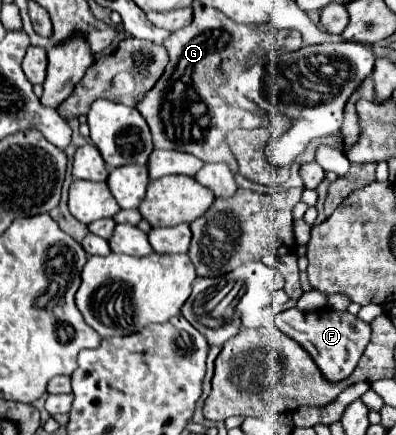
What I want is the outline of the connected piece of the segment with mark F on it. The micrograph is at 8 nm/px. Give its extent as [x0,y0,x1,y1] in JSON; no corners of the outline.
[279,307,371,381]

